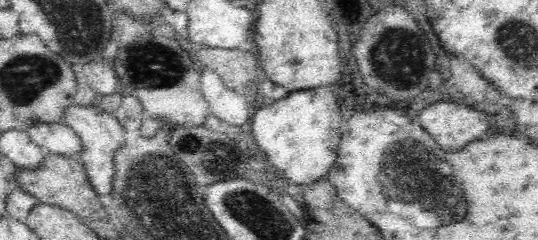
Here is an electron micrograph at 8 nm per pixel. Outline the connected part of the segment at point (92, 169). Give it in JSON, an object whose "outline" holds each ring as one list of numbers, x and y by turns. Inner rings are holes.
{"outline":[[98,104,90,107,80,107,79,105,68,107,63,123,70,126,82,138,84,151,82,151,78,160,86,166,86,173,94,189,102,196,109,197,114,191,116,153,118,153,120,147,126,145,133,134,122,126,120,120,113,113,104,112]]}

